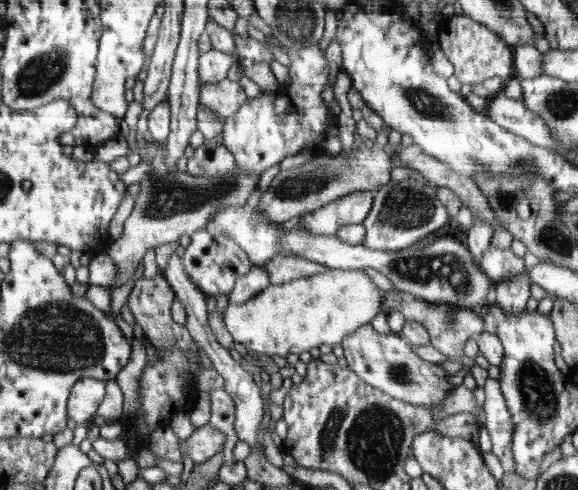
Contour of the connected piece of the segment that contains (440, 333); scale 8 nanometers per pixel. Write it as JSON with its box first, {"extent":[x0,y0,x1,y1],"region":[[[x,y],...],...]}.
{"extent":[382,288,485,359],"region":[[[399,288],[389,292],[383,291],[382,306],[388,311],[390,308],[399,310],[407,321],[417,321],[423,324],[430,334],[430,343],[439,352],[445,354],[447,359],[460,359],[464,354],[463,348],[469,338],[475,338],[485,330],[485,320],[483,320],[484,312],[473,312],[473,310],[465,310],[465,308],[455,308],[455,306],[429,306],[423,298],[415,298],[407,292],[401,292]]]}

